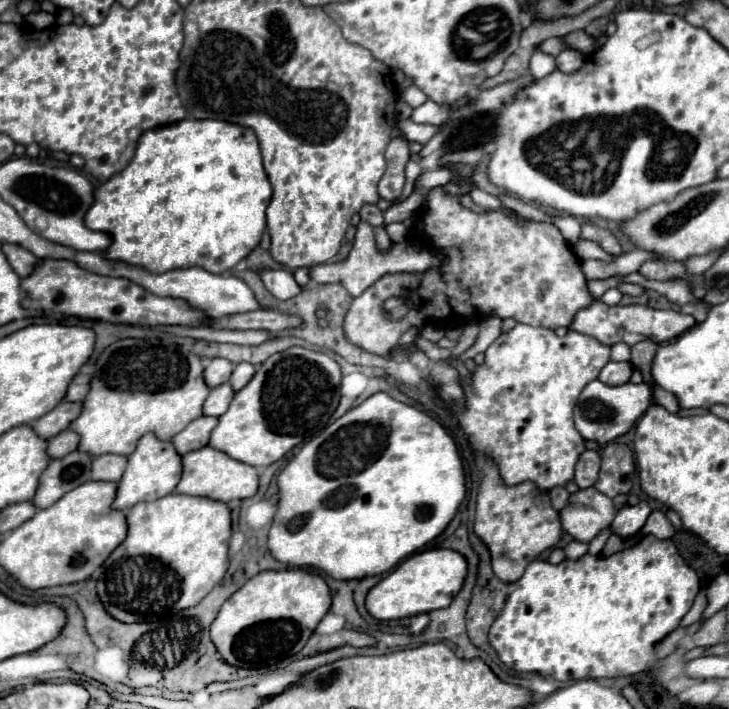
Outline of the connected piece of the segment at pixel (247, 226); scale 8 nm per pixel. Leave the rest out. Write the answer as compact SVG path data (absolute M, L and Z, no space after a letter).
M180 120L170 126L148 130L140 136L130 164L122 172L114 174L110 180L106 180L94 190L94 202L92 202L92 208L88 208L88 212L84 214L84 224L90 230L110 234L112 242L104 250L104 256L108 260L116 260L116 262L122 260L132 266L142 266L144 270L148 270L152 274L164 274L168 270L188 268L188 266L202 266L204 270L212 272L212 274L222 274L222 272L234 268L242 258L246 258L258 246L262 232L266 228L266 208L270 204L270 198L272 198L272 188L270 188L270 182L268 182L266 172L262 168L258 140L250 128L240 128L236 124L222 122L222 120Z

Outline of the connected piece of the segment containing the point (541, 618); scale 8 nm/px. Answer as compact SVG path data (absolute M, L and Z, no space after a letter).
M644 536L636 546L626 548L624 552L612 554L608 558L604 556L582 556L578 562L572 560L564 560L562 564L550 564L544 560L536 560L532 562L524 576L512 584L512 592L508 594L508 600L504 604L504 610L500 612L500 616L496 618L496 622L490 628L490 644L492 648L498 652L498 658L512 670L516 672L538 672L542 676L552 676L556 680L568 682L568 680L582 680L582 678L612 678L612 676L630 676L630 674L638 674L648 670L654 662L654 644L660 642L664 636L668 636L672 630L678 628L682 616L692 608L696 594L700 592L700 580L696 576L696 572L680 558L676 546L672 540L658 540L656 536Z

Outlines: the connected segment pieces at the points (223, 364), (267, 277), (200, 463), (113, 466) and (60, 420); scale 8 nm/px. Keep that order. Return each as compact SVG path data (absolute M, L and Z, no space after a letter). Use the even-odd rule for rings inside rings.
M212 358L210 364L204 368L204 382L208 388L216 388L224 382L228 382L232 374L232 364L224 358Z
M280 268L280 270L262 270L260 276L262 276L262 282L268 288L268 292L278 300L290 300L302 288L294 280L294 274L290 270L284 270L284 268Z
M204 446L200 450L188 452L182 456L182 478L176 486L178 494L188 496L202 496L210 500L230 502L230 500L244 500L254 496L258 490L258 474L256 468L242 464L238 460L232 460L228 454L214 450L210 446Z
M104 454L92 460L92 476L96 482L118 482L126 466L126 458L118 454Z
M60 402L54 410L44 414L42 418L38 418L32 424L32 428L42 440L50 440L58 432L66 430L70 426L70 422L80 414L80 410L82 410L80 402Z

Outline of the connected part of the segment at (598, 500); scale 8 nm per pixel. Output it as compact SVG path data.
M586 488L570 496L570 504L560 512L562 528L574 540L590 544L602 530L606 530L616 516L612 498Z

